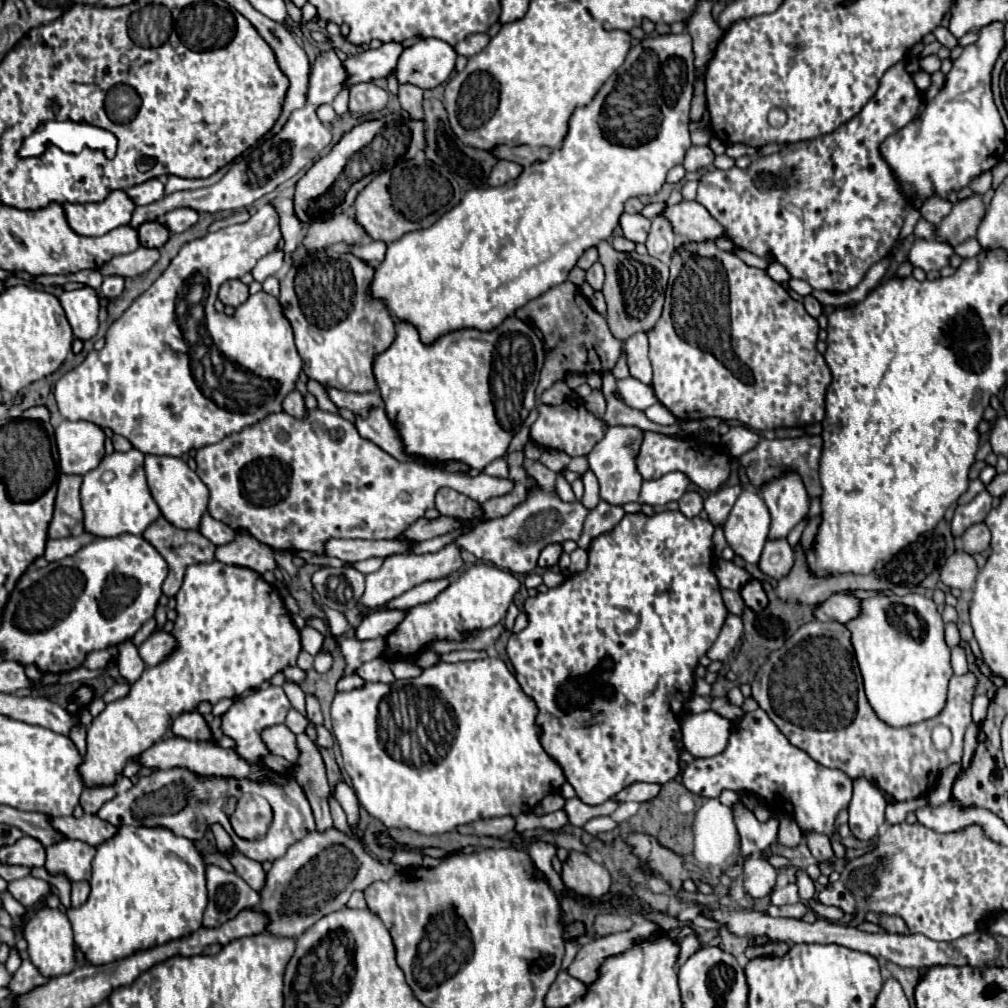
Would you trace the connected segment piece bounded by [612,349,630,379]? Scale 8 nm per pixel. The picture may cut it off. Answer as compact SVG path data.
M622 349L622 353L620 353L620 359L618 359L618 363L614 365L612 373L614 373L614 377L616 377L616 379L630 377L630 371L628 371L628 365L626 365L626 353L624 353L624 349Z

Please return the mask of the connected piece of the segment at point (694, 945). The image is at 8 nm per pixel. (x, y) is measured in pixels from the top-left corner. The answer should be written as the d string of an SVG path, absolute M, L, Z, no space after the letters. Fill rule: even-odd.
M692 933L692 935L688 935L682 943L680 943L680 955L678 955L678 965L682 965L688 957L692 957L698 949L702 947L702 943L700 943L700 935L698 933Z

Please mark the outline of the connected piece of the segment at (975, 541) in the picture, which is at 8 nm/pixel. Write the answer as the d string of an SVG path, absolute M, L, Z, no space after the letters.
M974 523L962 533L962 549L970 555L986 551L990 545L990 531L984 523Z

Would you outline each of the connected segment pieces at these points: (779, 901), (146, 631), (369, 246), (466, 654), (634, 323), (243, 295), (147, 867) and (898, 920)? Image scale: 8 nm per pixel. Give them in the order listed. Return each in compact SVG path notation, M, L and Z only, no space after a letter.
M788 883L784 887L778 887L772 891L770 895L770 901L772 905L788 905L788 903L798 903L800 901L800 895L798 895L798 885L794 883Z
M150 619L150 621L146 621L140 629L138 629L138 633L132 637L132 641L134 641L134 645L138 647L138 643L142 643L144 639L148 639L152 633L154 633L158 629L156 621L154 619Z
M366 241L360 249L354 249L352 253L364 257L366 261L382 263L384 261L384 253L386 253L386 245L384 243L378 243L378 241Z
M452 651L452 653L446 653L446 655L440 655L440 661L470 661L470 659L480 659L480 657L486 657L484 651Z
M602 241L596 245L600 253L600 263L606 271L604 281L604 299L608 305L606 321L612 335L620 341L626 341L630 335L638 331L650 331L660 317L664 305L664 291L668 285L668 265L650 257L634 253L620 253L616 251L610 241Z
M238 279L226 281L226 283L220 287L218 299L220 299L224 305L238 307L238 305L242 305L242 303L248 299L248 287L246 287L244 283L240 283Z
M118 827L118 831L116 831L114 837L106 839L104 843L100 843L96 847L90 885L92 885L92 891L90 891L88 901L82 907L68 909L68 919L70 919L72 929L74 929L74 941L84 951L88 963L112 963L114 959L122 959L122 955L130 955L130 951L140 951L142 947L154 947L158 943L166 943L170 939L178 939L182 935L190 935L190 931L198 931L198 927L202 927L202 913L204 913L206 901L208 901L204 859L200 855L200 851L196 849L194 841L190 841L186 837L178 837L178 835L174 835L166 827Z
M866 913L864 917L870 923L878 923L886 933L908 933L908 927L902 917L892 917L892 915L880 915L880 913Z

